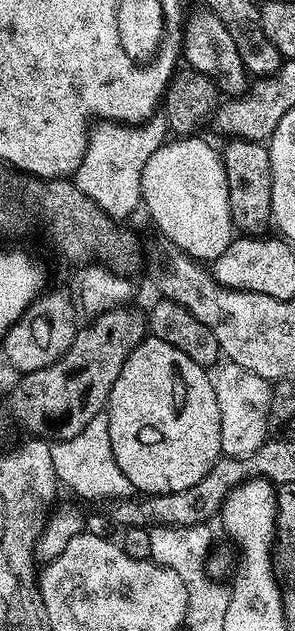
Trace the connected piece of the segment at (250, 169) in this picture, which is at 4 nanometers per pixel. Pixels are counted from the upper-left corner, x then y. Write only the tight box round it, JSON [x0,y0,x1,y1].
[222,139,273,237]

